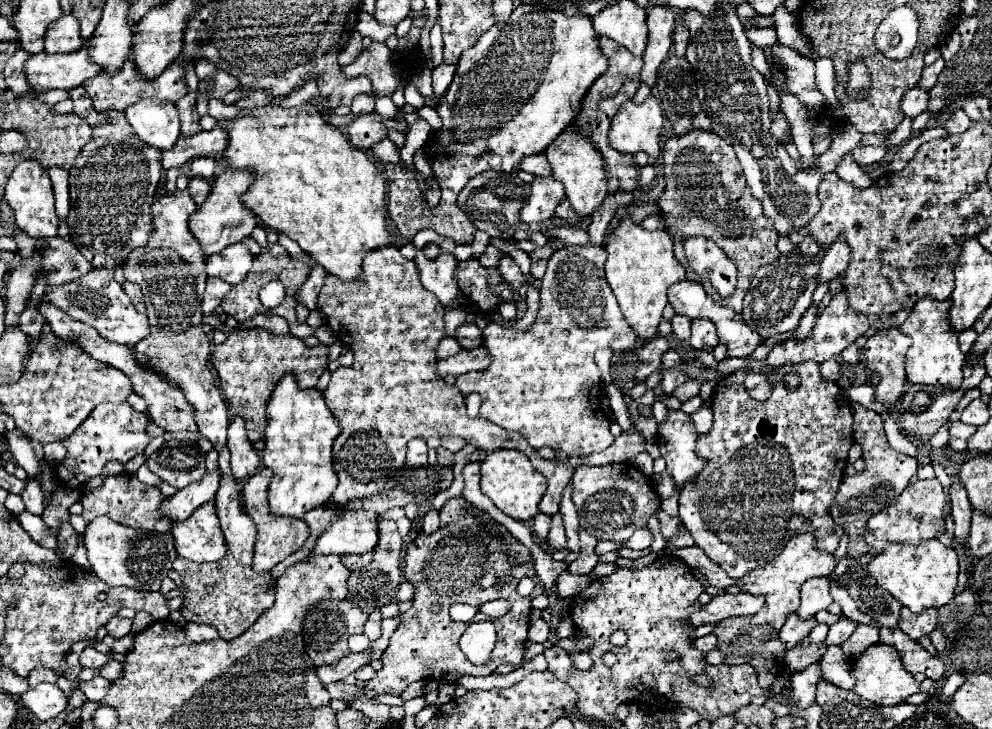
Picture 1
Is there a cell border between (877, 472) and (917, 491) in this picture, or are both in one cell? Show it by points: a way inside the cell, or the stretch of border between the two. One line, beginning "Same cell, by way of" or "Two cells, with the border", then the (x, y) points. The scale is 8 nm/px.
Two cells, with the border (868, 554), (869, 546), (864, 540), (868, 520), (878, 514), (878, 512), (881, 512), (885, 507), (895, 504), (898, 496), (916, 478)

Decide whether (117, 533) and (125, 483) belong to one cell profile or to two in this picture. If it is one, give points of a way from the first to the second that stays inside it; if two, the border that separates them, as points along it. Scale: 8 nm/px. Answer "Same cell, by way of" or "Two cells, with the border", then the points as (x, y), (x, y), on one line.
Two cells, with the border (88, 524), (96, 518), (106, 515), (108, 518), (113, 518), (116, 522), (125, 524), (130, 528), (158, 533)

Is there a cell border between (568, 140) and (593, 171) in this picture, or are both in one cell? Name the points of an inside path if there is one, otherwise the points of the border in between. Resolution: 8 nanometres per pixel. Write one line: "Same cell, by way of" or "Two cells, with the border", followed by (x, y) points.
Same cell, by way of (587, 158)

